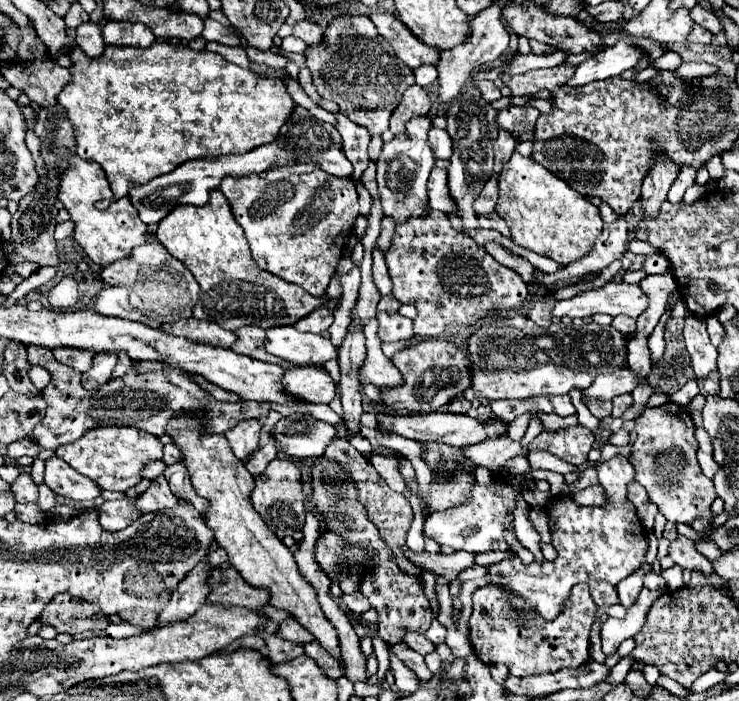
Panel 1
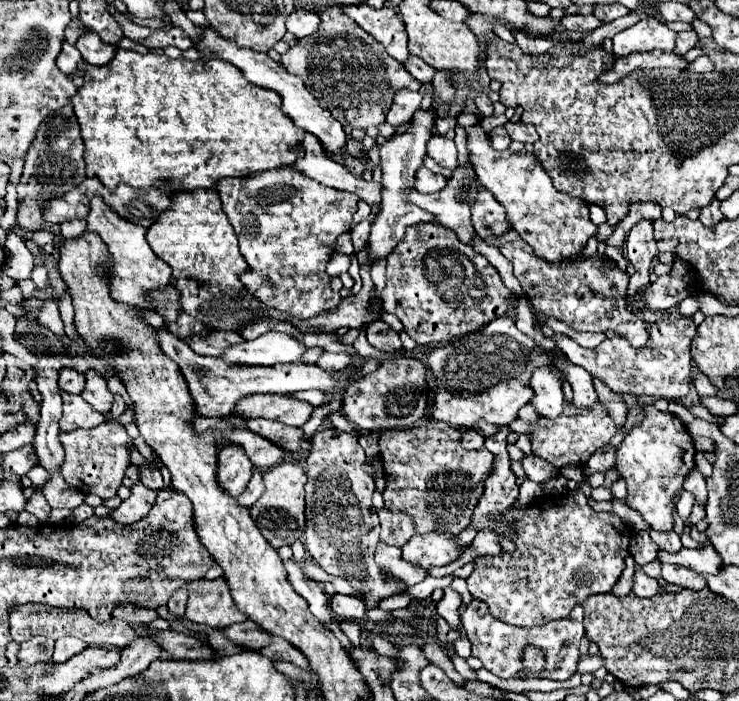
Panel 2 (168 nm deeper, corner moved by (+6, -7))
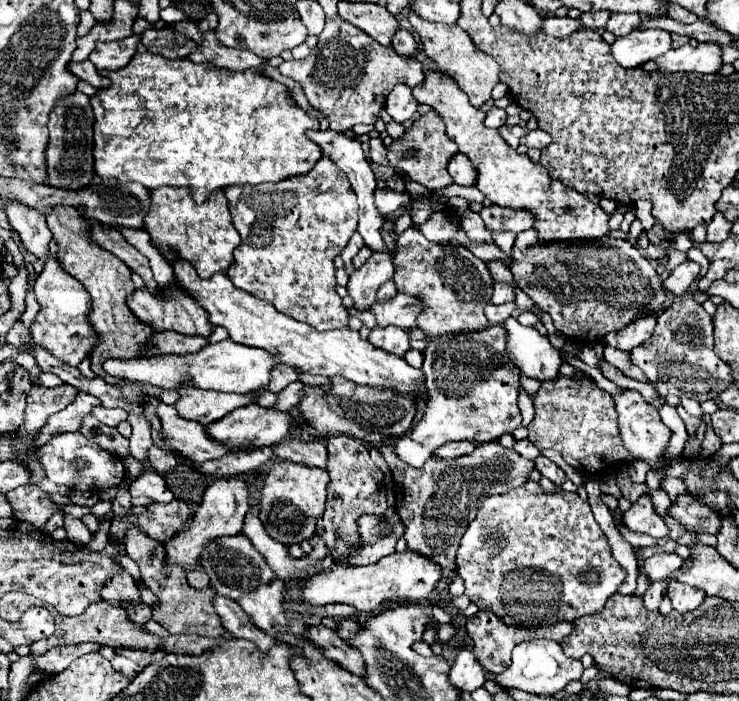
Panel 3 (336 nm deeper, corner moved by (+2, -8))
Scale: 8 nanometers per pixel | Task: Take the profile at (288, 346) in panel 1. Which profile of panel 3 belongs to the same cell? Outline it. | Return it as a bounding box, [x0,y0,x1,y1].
[104,340,278,392]

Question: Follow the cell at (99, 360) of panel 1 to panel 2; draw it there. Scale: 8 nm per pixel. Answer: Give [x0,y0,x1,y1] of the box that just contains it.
[82,371,112,413]

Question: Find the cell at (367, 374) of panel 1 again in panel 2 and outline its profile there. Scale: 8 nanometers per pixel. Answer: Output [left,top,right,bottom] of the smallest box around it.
[158,331,360,417]

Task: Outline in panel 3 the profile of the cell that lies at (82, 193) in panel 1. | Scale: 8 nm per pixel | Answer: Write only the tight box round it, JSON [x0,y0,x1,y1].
[116,226,212,336]

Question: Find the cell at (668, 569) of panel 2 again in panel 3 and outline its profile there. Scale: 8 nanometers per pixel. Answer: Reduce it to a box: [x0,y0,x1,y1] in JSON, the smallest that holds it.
[668,580,706,614]

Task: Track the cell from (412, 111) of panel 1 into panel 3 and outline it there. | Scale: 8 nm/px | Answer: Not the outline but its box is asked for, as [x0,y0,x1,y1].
[386,84,418,122]

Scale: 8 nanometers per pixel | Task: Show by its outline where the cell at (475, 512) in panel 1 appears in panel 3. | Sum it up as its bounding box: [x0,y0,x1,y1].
[302,550,442,612]

